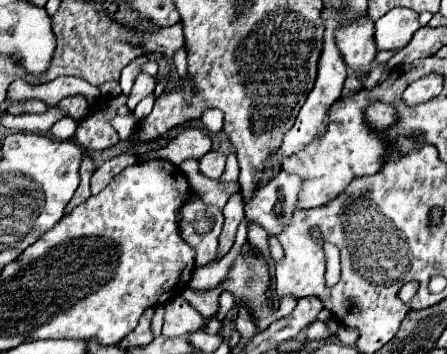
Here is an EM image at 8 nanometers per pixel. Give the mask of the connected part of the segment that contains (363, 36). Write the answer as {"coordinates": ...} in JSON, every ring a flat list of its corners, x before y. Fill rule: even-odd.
{"coordinates":[[362,16,360,20,340,24,334,32,334,40,346,66,350,66,356,76,366,76,378,52,374,44,374,22]]}

